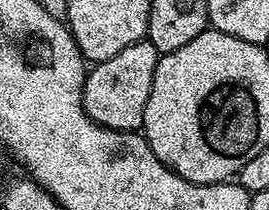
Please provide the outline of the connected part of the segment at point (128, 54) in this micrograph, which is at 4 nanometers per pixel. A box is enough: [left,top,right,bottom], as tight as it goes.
[81,40,159,132]

